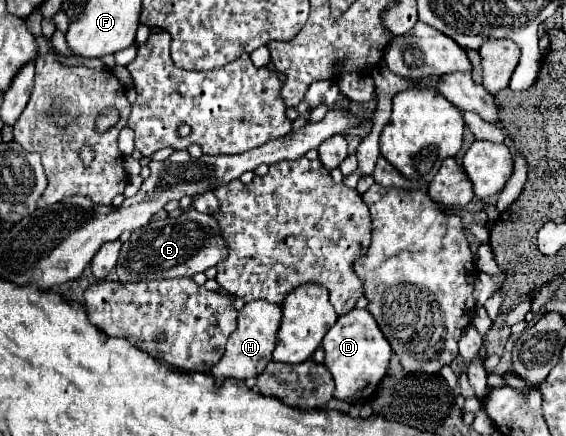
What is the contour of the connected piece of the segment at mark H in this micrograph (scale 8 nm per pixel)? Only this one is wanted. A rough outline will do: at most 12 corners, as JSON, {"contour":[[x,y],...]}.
{"contour":[[252,300],[210,374],[246,380],[272,360],[280,306]]}

